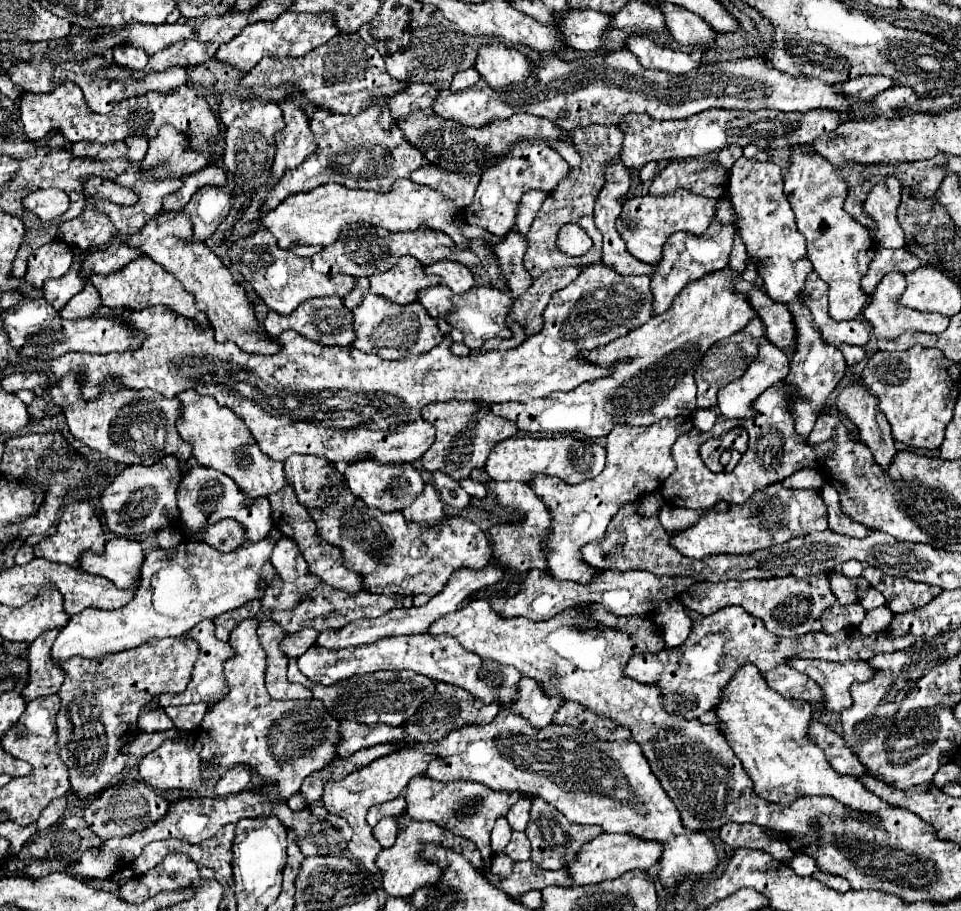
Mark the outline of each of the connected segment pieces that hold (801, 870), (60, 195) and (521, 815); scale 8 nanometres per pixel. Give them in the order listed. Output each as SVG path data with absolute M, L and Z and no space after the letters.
M799 853L793 857L793 861L789 863L789 867L797 873L797 875L813 875L817 871L817 865L815 865L815 859L813 857L807 857L805 853Z
M59 189L33 191L23 199L23 207L35 213L41 221L49 221L51 217L59 217L69 207L69 197Z
M523 797L519 799L507 813L507 821L513 831L525 831L529 823L529 809L531 809L531 799Z

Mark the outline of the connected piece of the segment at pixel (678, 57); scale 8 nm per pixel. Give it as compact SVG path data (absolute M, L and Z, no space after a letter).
M631 35L627 39L627 49L639 59L639 63L647 69L657 69L673 75L683 75L699 67L697 61L693 61L691 55L683 51L673 51L667 47L657 45L645 35Z

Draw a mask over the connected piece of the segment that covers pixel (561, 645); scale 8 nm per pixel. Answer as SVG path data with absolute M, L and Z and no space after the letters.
M471 599L455 613L439 617L427 635L437 637L447 633L455 637L463 649L477 653L483 659L511 665L523 677L535 679L543 693L581 703L585 709L591 709L601 717L607 717L633 731L631 739L641 745L641 751L647 757L653 773L679 809L683 827L691 831L719 829L729 821L737 821L757 823L783 835L805 837L817 829L815 821L819 815L851 817L871 827L879 825L879 819L873 815L851 811L847 805L833 801L833 797L797 797L791 805L761 801L755 795L751 779L747 777L741 761L733 755L729 743L715 725L703 725L697 719L687 721L667 715L659 703L661 691L655 685L641 685L623 675L623 669L633 655L643 651L657 653L665 647L661 631L649 617L615 617L599 605L591 617L597 617L607 629L591 633L591 643L587 643L587 633L575 627L575 617L577 609L567 609L547 621L531 621L525 617L505 619L497 615L485 599Z

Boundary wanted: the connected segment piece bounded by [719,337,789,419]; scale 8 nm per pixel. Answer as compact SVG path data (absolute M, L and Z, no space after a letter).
M765 337L759 339L759 357L749 365L749 369L745 371L745 375L727 385L725 389L719 391L719 411L725 419L747 419L747 417L753 417L753 409L751 409L751 403L769 387L777 385L781 379L785 379L789 373L789 359L787 355L777 349L775 345L771 345L771 341L767 341Z

